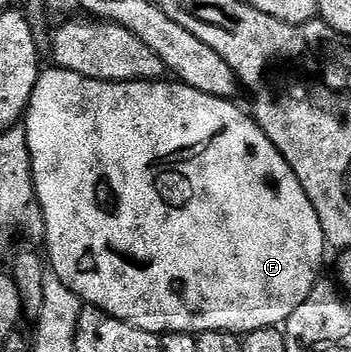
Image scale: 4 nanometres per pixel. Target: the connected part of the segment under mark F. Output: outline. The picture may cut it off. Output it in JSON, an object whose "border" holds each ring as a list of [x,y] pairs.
{"border":[[[51,66],[48,72],[47,69],[40,71],[37,86],[33,86],[31,105],[25,113],[25,127],[29,138],[29,154],[33,162],[33,182],[39,195],[41,210],[45,214],[45,226],[47,227],[45,233],[47,252],[45,251],[45,256],[49,261],[50,271],[55,272],[57,278],[61,278],[61,282],[65,282],[65,286],[69,286],[69,290],[73,290],[73,294],[77,294],[84,305],[100,308],[102,312],[108,312],[113,318],[124,320],[126,324],[132,324],[146,332],[156,334],[190,332],[198,334],[209,330],[225,330],[236,334],[246,334],[253,330],[286,325],[287,320],[293,314],[293,310],[297,310],[297,306],[301,306],[307,301],[313,286],[320,279],[321,273],[319,271],[323,268],[323,255],[329,252],[329,245],[321,230],[321,220],[317,218],[317,210],[313,210],[313,202],[309,202],[309,194],[305,194],[301,182],[297,182],[297,174],[293,174],[289,162],[285,162],[285,158],[279,153],[277,146],[273,146],[273,142],[269,142],[269,138],[259,129],[254,119],[244,109],[243,112],[231,100],[222,100],[216,96],[201,94],[201,90],[193,90],[193,86],[172,82],[167,78],[134,80],[133,82],[105,82],[104,80],[85,78],[81,74],[73,74],[73,70],[65,70],[58,66]]]}

